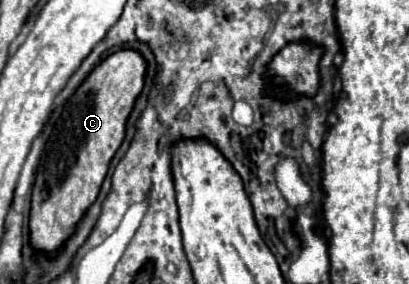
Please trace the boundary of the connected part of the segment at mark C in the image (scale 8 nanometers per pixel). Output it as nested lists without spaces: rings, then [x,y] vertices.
[[[117,50],[99,62],[65,102],[61,122],[55,122],[45,144],[33,184],[29,216],[31,250],[55,256],[75,234],[89,206],[97,200],[109,164],[125,140],[127,120],[145,86],[145,72],[147,60],[139,50]]]

